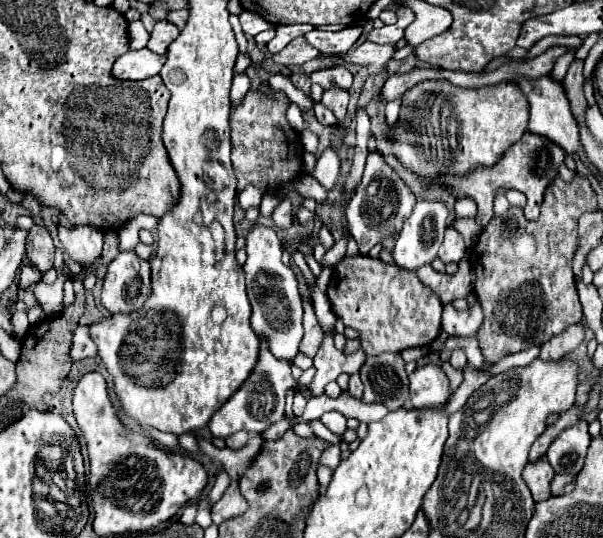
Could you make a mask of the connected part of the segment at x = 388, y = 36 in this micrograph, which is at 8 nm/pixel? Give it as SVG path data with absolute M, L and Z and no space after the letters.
M399 24L397 26L383 26L379 30L373 28L367 34L367 40L375 42L375 44L395 44L399 40Z

